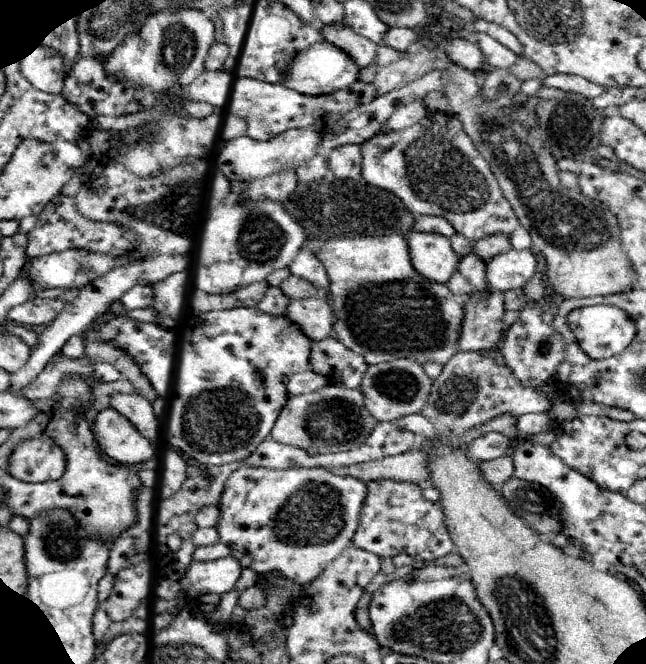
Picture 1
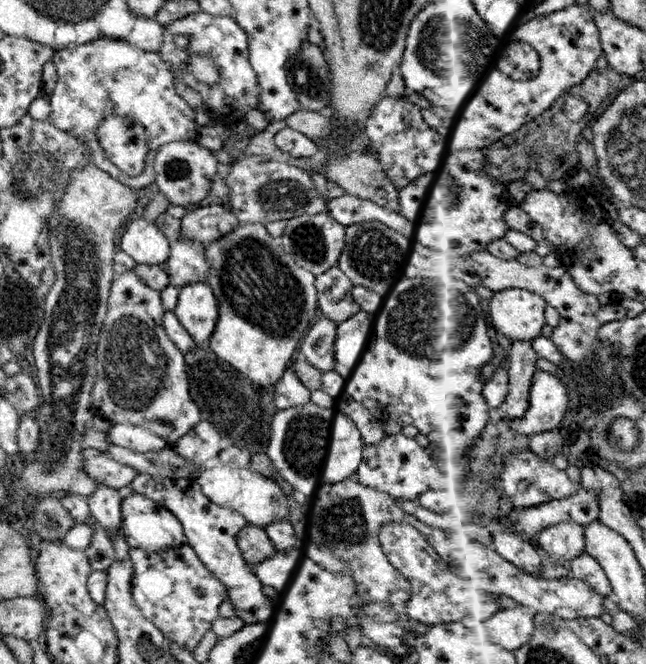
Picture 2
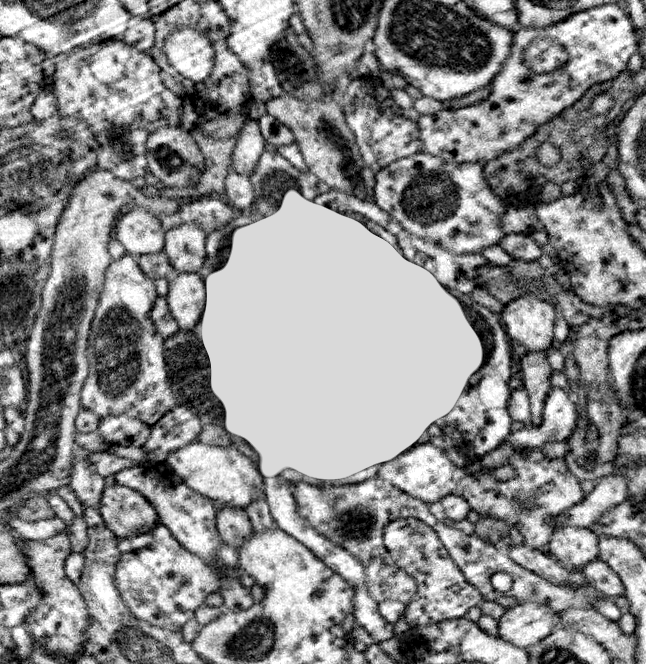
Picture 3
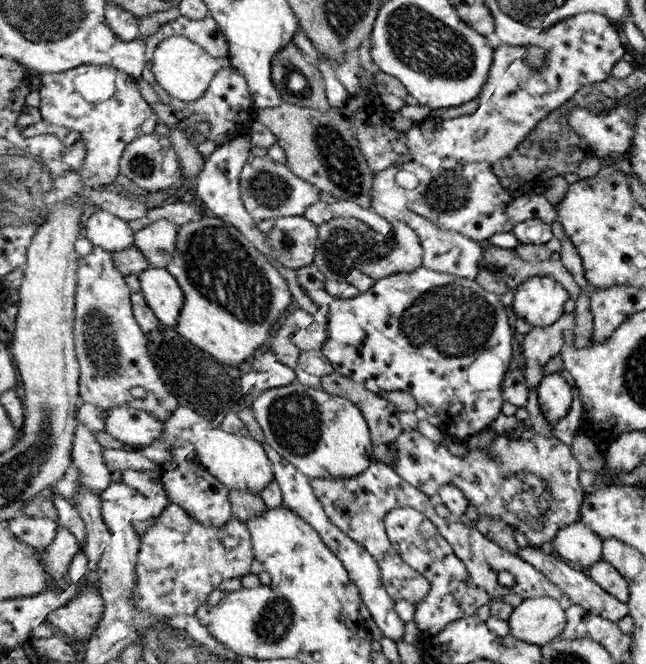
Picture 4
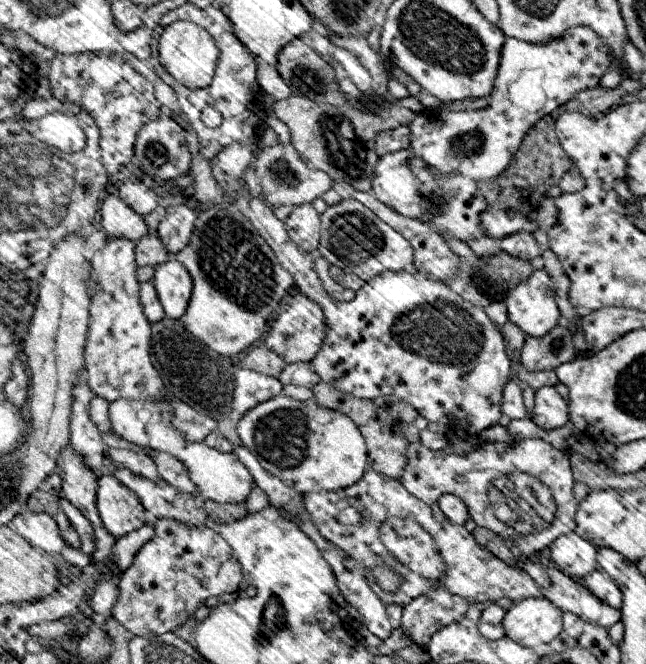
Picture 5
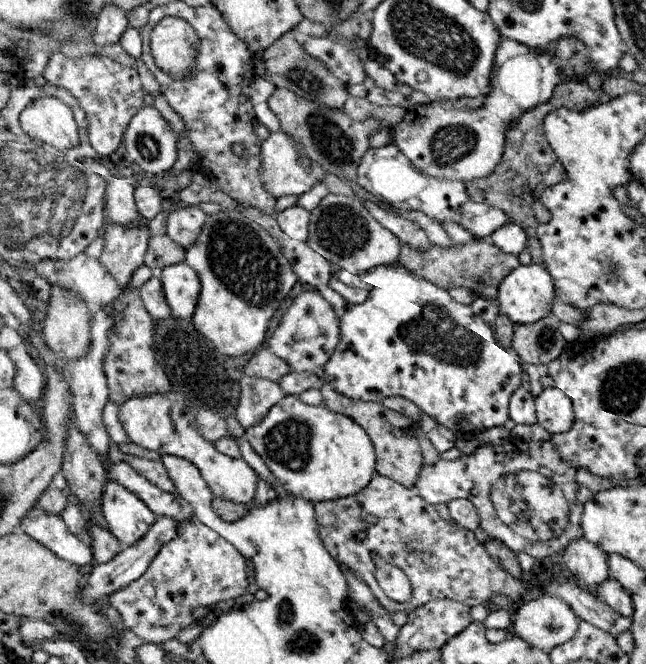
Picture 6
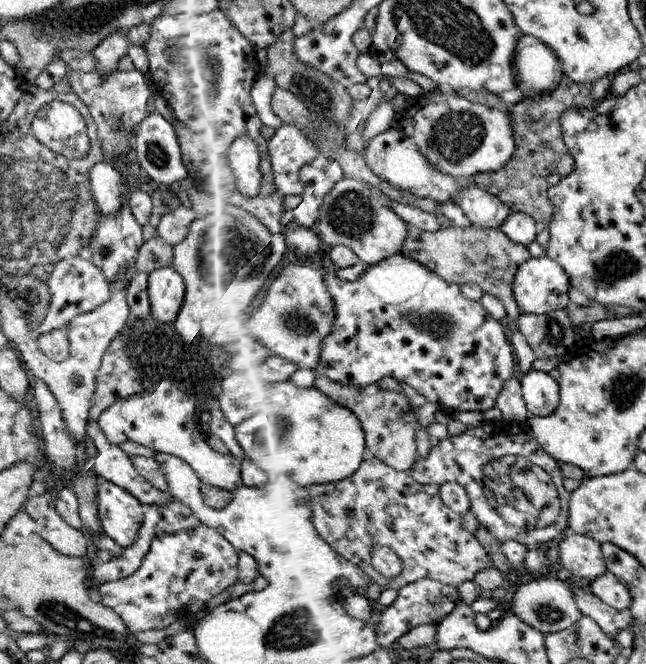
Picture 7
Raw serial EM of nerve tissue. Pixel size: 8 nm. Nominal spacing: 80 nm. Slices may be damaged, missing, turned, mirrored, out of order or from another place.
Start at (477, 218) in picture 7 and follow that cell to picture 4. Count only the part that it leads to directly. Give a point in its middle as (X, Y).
(536, 207)

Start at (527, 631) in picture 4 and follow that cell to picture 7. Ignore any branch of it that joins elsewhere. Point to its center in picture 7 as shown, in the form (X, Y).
(549, 605)

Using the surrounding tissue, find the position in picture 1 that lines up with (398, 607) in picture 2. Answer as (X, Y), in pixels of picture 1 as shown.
(85, 190)

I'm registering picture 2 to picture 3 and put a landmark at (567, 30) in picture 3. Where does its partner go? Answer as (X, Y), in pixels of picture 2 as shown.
(535, 35)

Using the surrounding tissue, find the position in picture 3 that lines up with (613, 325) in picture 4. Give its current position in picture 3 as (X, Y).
(606, 345)

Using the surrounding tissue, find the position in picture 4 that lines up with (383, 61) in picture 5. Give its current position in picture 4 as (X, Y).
(372, 67)

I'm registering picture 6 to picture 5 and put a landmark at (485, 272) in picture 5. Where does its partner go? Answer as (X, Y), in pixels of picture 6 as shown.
(475, 268)

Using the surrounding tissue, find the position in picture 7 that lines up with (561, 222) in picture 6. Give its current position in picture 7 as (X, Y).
(573, 216)

